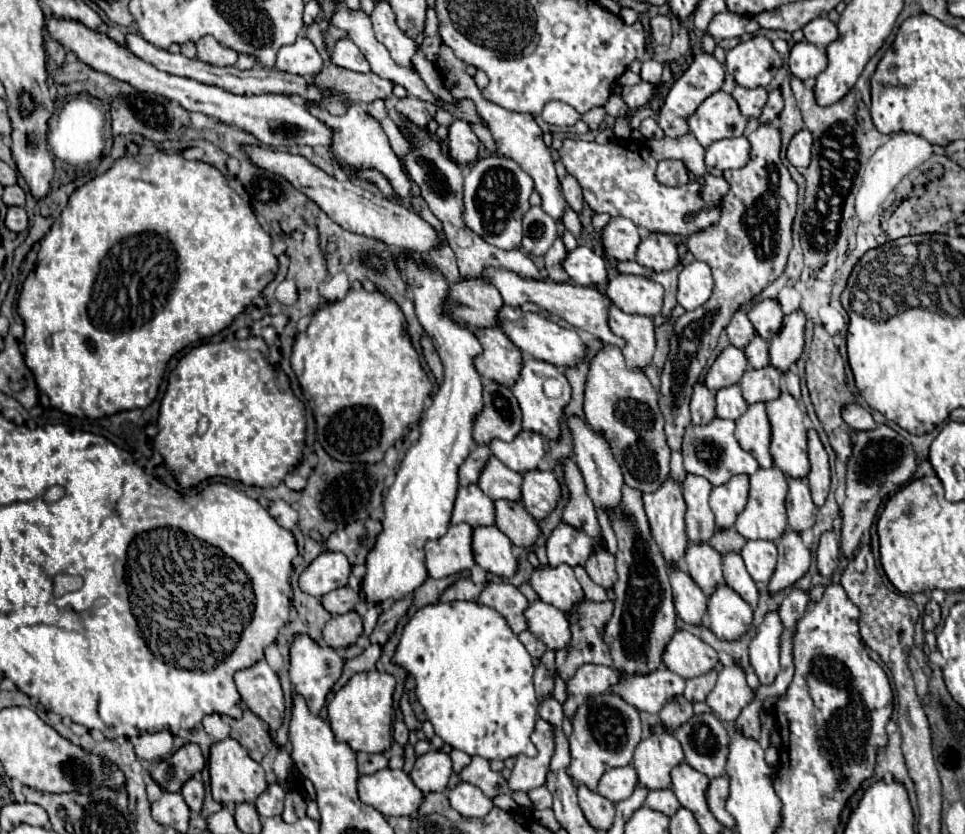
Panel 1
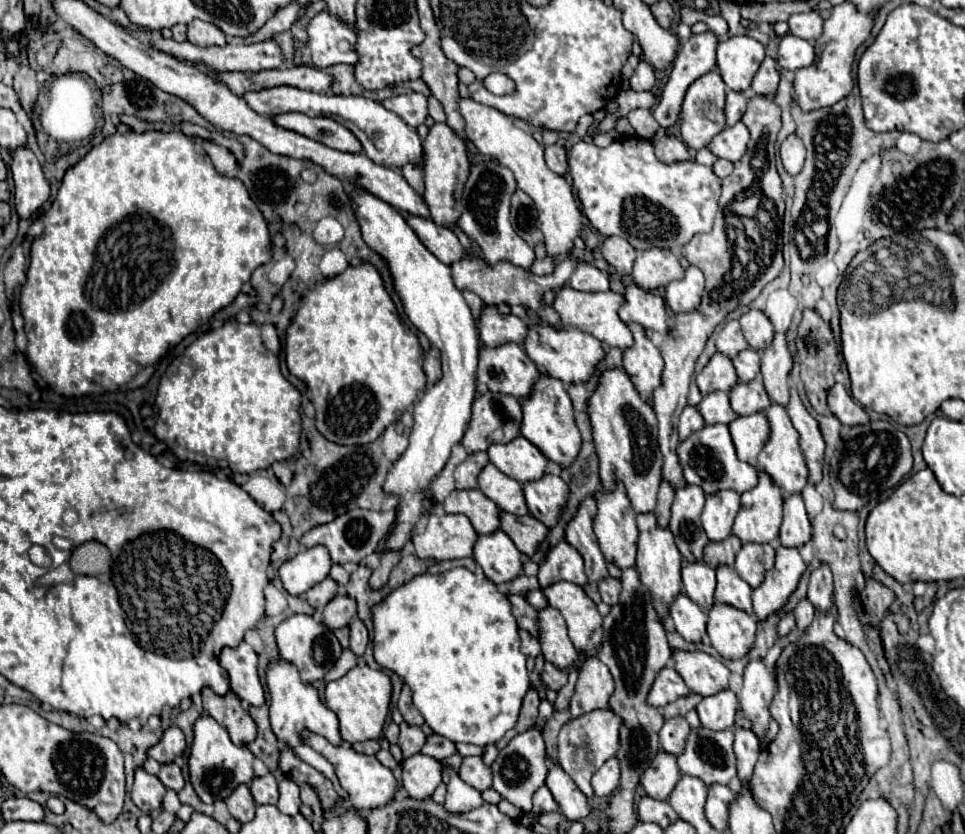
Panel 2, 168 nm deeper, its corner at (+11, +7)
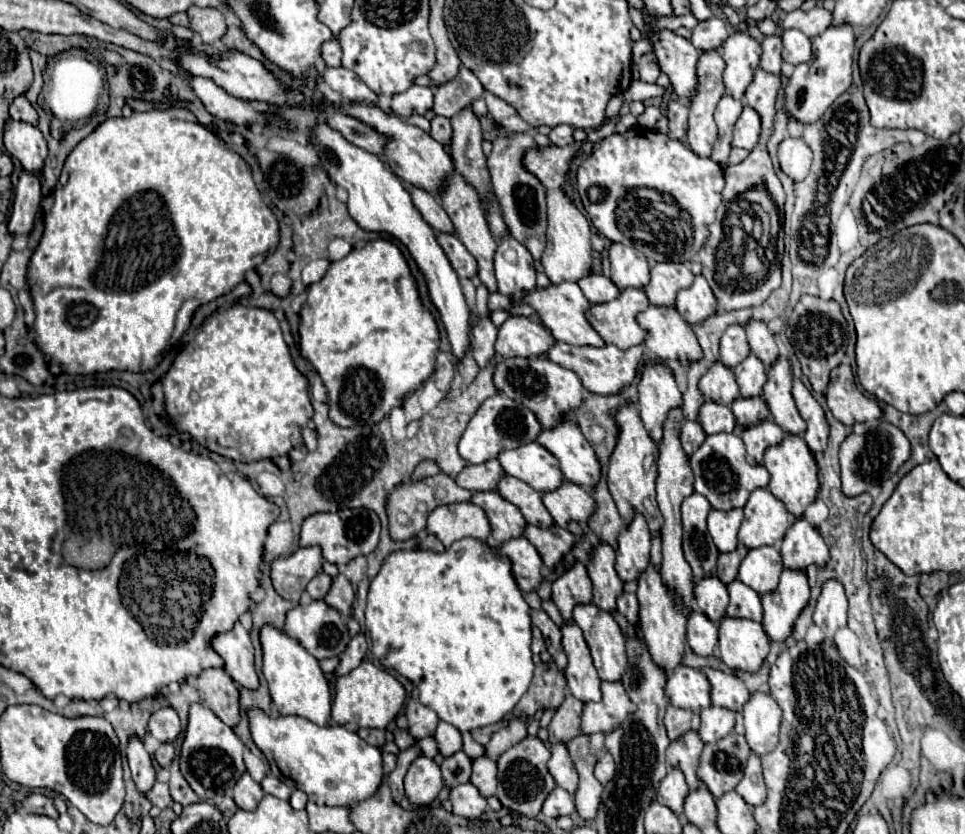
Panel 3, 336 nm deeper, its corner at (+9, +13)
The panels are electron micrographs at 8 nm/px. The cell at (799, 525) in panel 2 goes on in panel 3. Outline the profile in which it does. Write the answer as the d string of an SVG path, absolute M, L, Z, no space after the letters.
M805 515L797 517L787 529L781 545L783 565L791 569L805 569L809 565L825 565L829 549L819 531L807 521Z

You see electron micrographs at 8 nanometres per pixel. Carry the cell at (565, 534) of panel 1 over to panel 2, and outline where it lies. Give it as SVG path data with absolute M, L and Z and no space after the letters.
M561 541L557 547L549 551L545 563L541 563L539 567L537 579L541 589L557 581L569 581L581 587L587 583L587 577L583 571L583 559L567 541Z

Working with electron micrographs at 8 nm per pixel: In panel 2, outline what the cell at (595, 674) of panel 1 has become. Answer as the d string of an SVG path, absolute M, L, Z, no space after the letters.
M585 659L575 685L569 711L573 717L581 717L595 709L607 709L613 695L613 677L599 659Z

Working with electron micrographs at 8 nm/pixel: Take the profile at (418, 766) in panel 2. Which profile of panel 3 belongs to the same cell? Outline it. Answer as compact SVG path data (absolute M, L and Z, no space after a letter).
M419 755L417 761L409 765L409 771L405 775L405 795L413 805L429 805L437 793L443 787L443 777L439 765L425 757Z

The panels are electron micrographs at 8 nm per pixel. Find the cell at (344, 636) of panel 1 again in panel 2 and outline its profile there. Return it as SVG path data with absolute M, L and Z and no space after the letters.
M335 595L335 599L331 599L325 605L323 623L327 623L327 627L331 629L341 629L349 625L355 613L357 613L355 599L349 599L349 595Z

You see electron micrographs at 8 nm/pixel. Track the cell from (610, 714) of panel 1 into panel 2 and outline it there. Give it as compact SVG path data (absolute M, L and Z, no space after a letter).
M607 709L607 711L593 711L589 715L573 719L561 727L557 745L559 745L559 765L577 783L577 787L591 799L593 773L607 759L615 757L615 751L619 749L619 717L611 709Z

